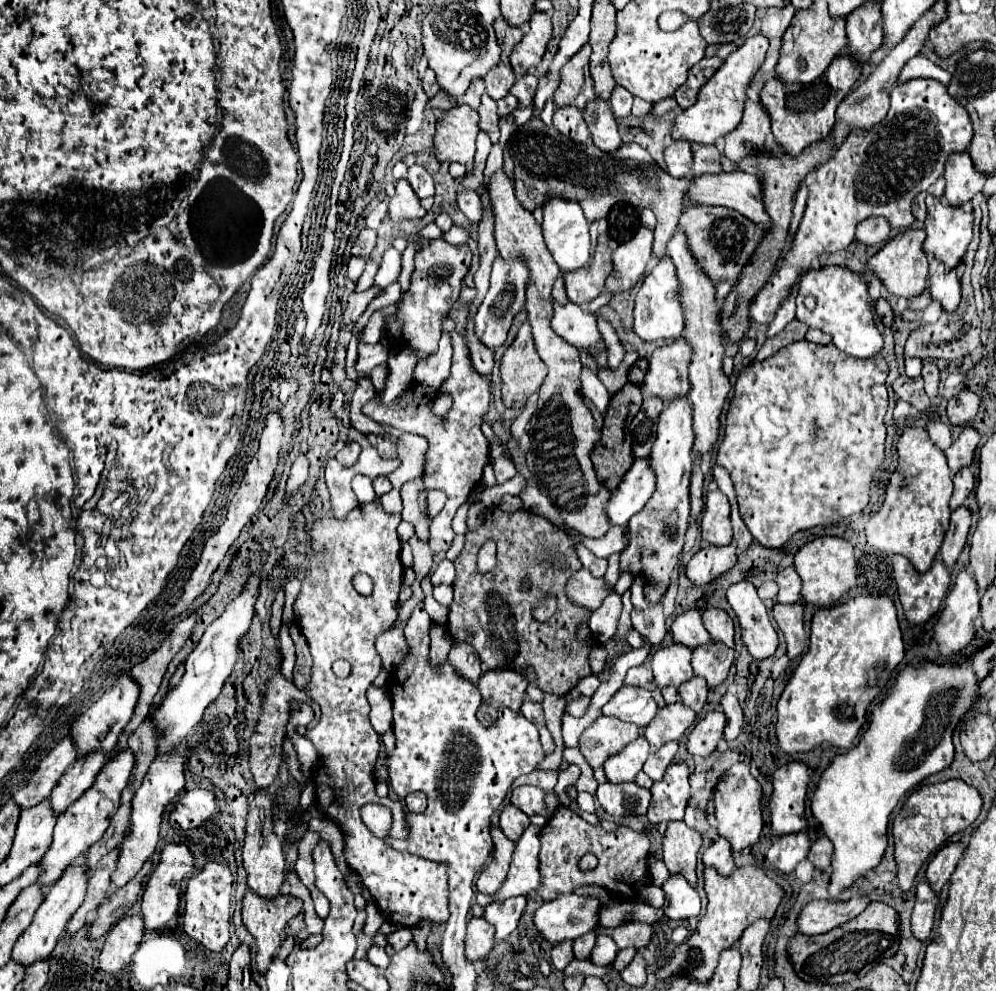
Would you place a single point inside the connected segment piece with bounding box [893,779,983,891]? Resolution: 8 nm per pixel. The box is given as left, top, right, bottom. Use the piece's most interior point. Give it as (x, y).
(931, 815)

